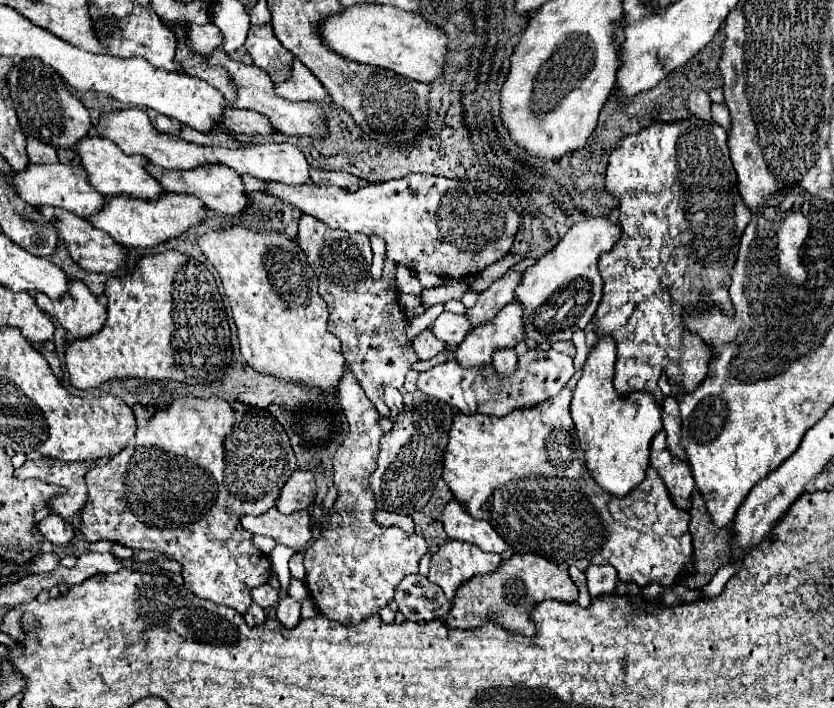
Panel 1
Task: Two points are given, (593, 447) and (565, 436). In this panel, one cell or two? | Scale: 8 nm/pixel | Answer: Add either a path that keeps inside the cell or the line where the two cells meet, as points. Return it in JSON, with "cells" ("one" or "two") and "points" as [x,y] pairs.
{"cells":"two","points":[[572,398],[570,401],[570,415],[573,419],[573,426],[575,427],[579,444],[584,452],[585,466],[593,480],[600,486]]}

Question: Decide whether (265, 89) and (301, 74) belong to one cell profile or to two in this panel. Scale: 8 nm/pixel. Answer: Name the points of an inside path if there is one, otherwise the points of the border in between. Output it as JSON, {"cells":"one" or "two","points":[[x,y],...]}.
{"cells":"two","points":[[275,83],[275,92],[279,96],[282,96],[283,98],[290,100],[291,102],[309,101],[324,106]]}

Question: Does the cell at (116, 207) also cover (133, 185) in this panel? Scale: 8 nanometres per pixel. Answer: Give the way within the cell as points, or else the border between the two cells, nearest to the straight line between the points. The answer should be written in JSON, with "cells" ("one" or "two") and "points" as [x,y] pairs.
{"cells":"two","points":[[106,197],[128,196],[131,198],[140,198],[141,200],[151,201],[158,200],[161,196],[163,196],[163,194],[166,193]]}

